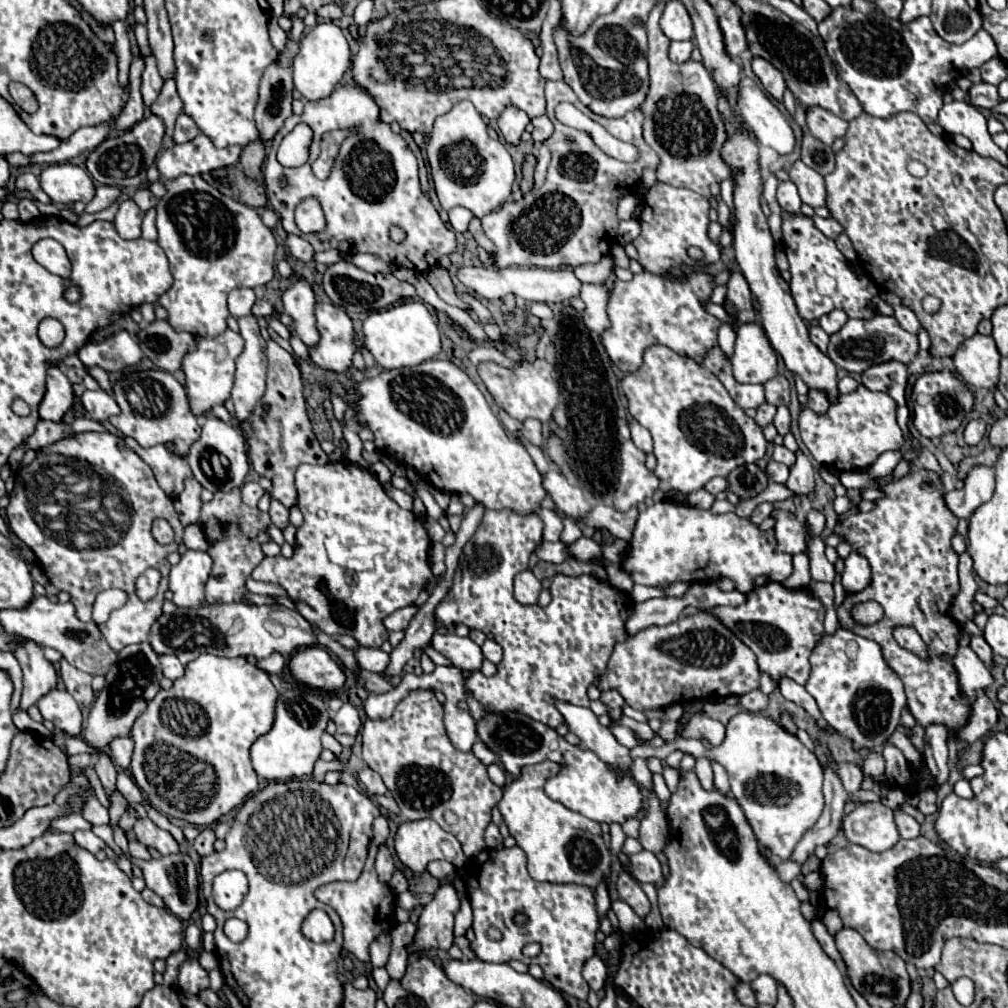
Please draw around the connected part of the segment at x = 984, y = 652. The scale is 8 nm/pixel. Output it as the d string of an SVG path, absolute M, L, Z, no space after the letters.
M971 635L971 641L969 641L969 647L987 663L991 665L991 647L987 645L987 641L983 637L977 637L977 635Z

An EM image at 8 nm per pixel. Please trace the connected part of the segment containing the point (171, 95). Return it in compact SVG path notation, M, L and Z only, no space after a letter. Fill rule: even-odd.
M173 77L165 79L157 101L151 105L151 111L155 115L159 115L165 121L165 125L171 129L173 123L175 123L175 119L177 119L177 115L181 113L181 107L183 107L183 103L181 103L181 97L177 95L175 79Z

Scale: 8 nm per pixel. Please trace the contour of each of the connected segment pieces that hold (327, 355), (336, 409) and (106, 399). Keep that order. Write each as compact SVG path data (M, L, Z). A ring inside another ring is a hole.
M315 305L315 319L319 331L317 347L309 347L309 361L333 373L345 373L357 351L353 339L353 321L343 309L333 305Z
M329 395L329 399L331 399L331 403L333 403L333 413L335 413L335 419L337 419L337 423L343 427L343 417L345 417L345 409L347 409L347 405L337 397L337 395Z
M101 389L99 391L85 391L81 395L81 403L83 403L87 415L95 421L101 421L101 423L107 423L109 417L121 413L121 409L117 407L117 401Z

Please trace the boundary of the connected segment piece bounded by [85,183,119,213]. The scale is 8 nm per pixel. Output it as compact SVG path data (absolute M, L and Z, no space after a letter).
M95 185L95 197L87 203L87 213L97 213L103 211L111 205L111 201L115 201L119 197L119 191L115 187L107 187L107 185Z

